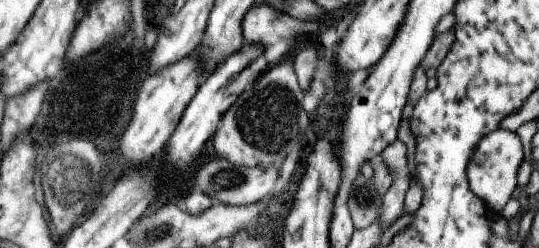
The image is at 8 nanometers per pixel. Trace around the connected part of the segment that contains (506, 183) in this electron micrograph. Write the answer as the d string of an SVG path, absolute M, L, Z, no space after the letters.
M498 128L484 138L480 139L476 149L472 151L468 167L466 167L466 178L468 188L480 199L494 217L499 216L504 205L516 185L517 171L520 163L523 162L522 145L515 132Z

